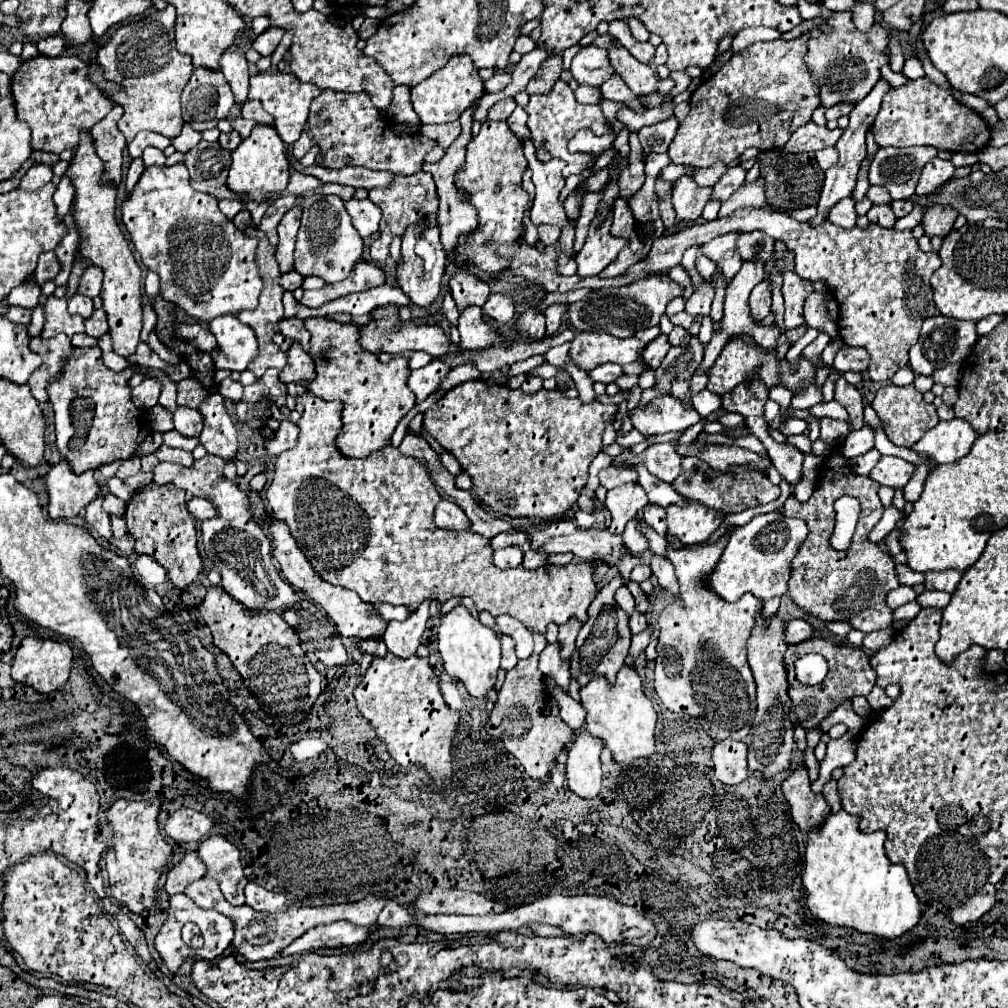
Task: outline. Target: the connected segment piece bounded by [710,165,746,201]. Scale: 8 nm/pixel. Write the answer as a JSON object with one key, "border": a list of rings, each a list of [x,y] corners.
{"border":[[[740,165],[728,169],[728,171],[716,181],[716,185],[712,187],[712,197],[710,197],[710,199],[726,201],[726,199],[744,183],[744,177],[746,177],[746,171],[744,171]]]}

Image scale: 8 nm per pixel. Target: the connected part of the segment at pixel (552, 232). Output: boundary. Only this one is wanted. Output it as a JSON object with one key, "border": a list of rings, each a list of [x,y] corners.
{"border":[[[537,225],[537,229],[540,235],[540,241],[546,246],[555,243],[561,235],[561,229],[553,225]]]}

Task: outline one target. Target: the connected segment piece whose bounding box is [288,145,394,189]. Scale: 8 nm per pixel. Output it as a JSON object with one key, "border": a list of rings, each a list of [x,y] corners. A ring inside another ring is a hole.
{"border":[[[288,145],[288,161],[296,171],[302,171],[306,175],[314,175],[314,177],[322,179],[322,183],[342,183],[342,185],[350,185],[350,187],[372,189],[372,187],[388,185],[390,179],[394,177],[388,171],[372,171],[366,167],[342,167],[342,169],[326,169],[326,167],[318,167],[318,165],[302,167],[298,163],[298,159],[292,155],[290,145]]]}

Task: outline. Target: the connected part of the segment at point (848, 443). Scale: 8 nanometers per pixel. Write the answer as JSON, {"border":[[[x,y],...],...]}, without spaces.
{"border":[[[862,427],[858,431],[850,431],[848,433],[848,437],[840,445],[840,451],[848,459],[852,459],[852,457],[864,455],[872,447],[874,447],[874,431],[870,427]]]}

